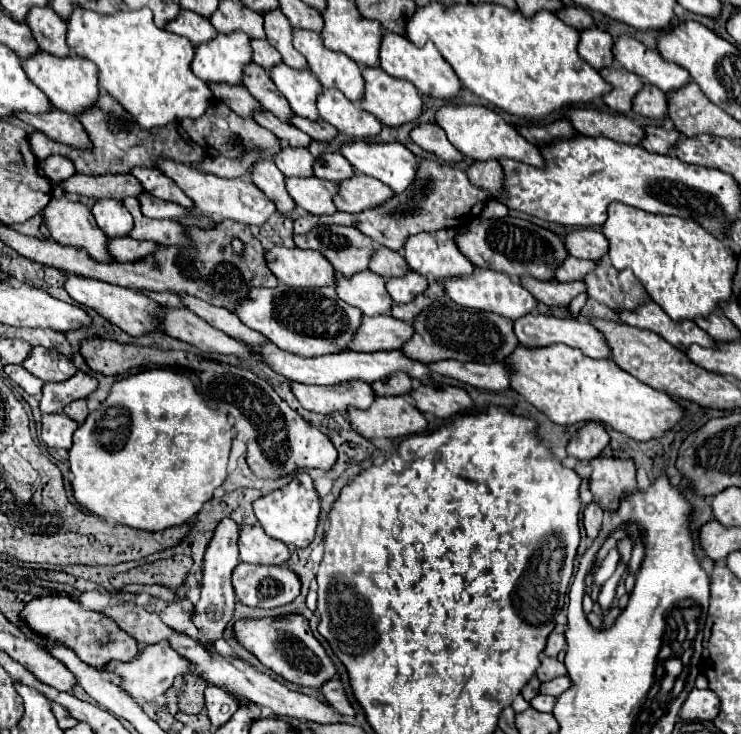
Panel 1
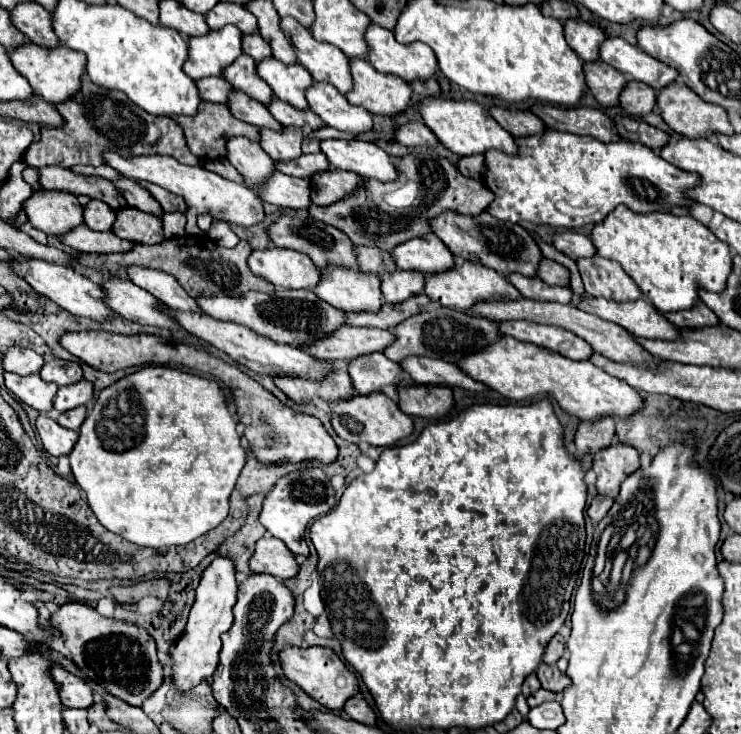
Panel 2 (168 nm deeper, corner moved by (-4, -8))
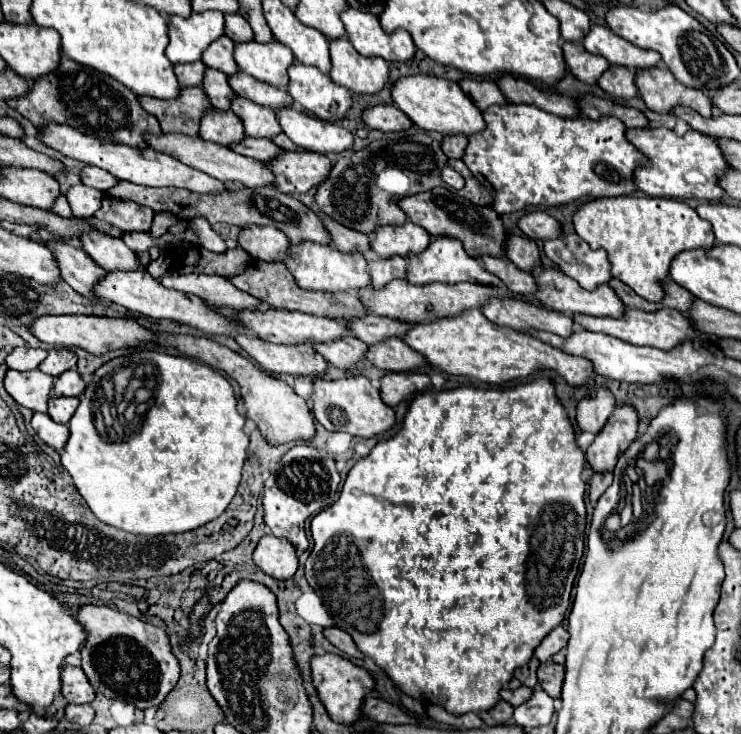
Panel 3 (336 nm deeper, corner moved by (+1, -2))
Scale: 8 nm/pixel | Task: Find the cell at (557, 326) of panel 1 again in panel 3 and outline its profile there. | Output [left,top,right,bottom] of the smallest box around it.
[482,298,572,338]

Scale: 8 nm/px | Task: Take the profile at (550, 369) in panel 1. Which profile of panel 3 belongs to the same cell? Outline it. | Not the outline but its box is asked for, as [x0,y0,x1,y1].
[402,310,594,388]

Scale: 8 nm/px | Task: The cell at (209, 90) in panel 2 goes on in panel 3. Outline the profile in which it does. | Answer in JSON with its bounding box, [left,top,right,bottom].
[176,62,204,86]

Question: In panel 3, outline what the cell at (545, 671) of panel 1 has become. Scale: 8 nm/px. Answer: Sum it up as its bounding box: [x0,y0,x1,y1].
[538,662,564,698]

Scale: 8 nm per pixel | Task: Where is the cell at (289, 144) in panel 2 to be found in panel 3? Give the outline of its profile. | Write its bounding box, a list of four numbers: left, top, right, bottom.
[232,98,280,138]

